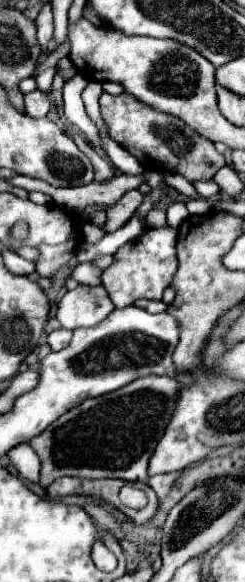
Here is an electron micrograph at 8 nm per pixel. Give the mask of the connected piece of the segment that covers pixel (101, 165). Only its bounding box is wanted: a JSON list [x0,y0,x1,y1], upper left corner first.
[66,132,114,180]

